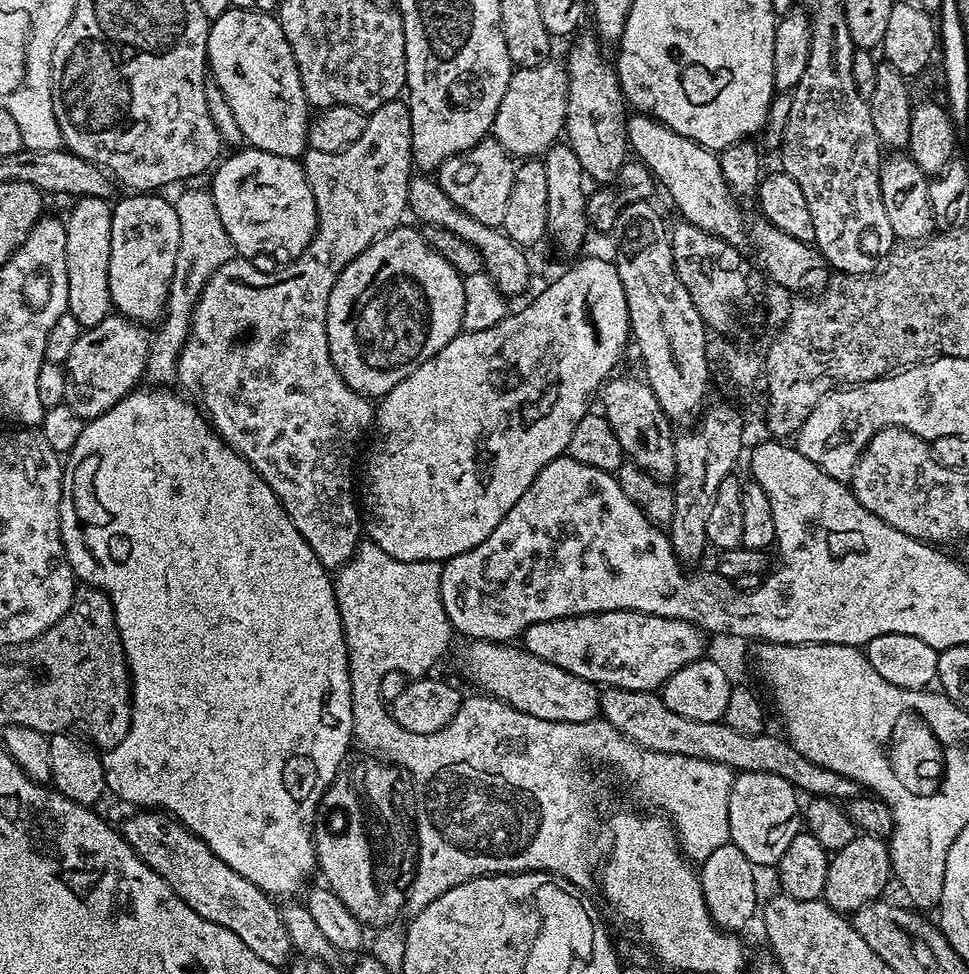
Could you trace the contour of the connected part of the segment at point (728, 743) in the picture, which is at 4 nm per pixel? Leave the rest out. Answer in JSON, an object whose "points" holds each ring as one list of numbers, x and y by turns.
{"points":[[605,687,600,693,600,716,614,730,626,734,626,738,630,738,646,750,718,762,736,774,778,774,778,778,786,778,786,782,793,784,801,793,808,792,809,797,829,796,832,800,849,802,862,792,858,782,846,778,846,774,834,774,834,770,818,766,796,750,783,735,751,736,740,734,719,720,694,722,694,718,682,718,682,714,674,714,674,710,666,706,659,691,643,692]]}

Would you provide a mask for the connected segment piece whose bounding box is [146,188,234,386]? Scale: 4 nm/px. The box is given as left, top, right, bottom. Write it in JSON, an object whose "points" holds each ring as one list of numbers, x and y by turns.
{"points":[[192,188,180,197,175,197,178,214,178,258,174,258,174,274,168,291,168,301,164,304,164,315,151,333,148,342,147,383,152,386,168,386,176,380,176,360,192,334,192,315,198,298,210,282,210,278,227,260,233,259,234,249,222,218,218,218,218,206,214,206,211,191]]}

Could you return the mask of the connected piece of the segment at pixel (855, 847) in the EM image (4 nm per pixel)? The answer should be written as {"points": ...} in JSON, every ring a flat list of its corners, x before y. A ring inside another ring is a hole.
{"points":[[858,834,854,842,849,842,842,846,842,850,831,853,822,899,835,912,851,914,870,901,881,899,885,895,884,887,892,879,892,863,887,843,879,836]]}

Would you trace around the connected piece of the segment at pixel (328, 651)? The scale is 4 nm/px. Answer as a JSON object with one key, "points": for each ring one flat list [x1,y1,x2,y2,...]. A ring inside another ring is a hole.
{"points":[[143,390,131,392,126,398,122,398,114,406,110,406,110,410,106,410,106,414,87,421,84,426,84,436,78,438,74,450,67,453,66,463,63,465,64,481,62,482,62,498,60,499,60,533,66,550,66,558,70,562,72,573,76,575,76,579,81,585,89,588,100,588,103,592,107,592,116,615,120,641,128,659,128,675,132,677,132,725,126,734,126,738,122,738,122,742,118,742,118,746,107,749,102,756,104,777,108,783,107,791,111,795,113,792,118,799,133,804,133,809,159,810,174,817,181,824,186,825,195,836,202,838,202,842,206,842,206,846,210,846,210,850,214,850,214,854,218,854,218,858,222,858,222,862,226,862,226,866,230,866,230,870,238,870,238,874,242,874,242,878,254,882,273,898,279,898,279,896,292,898,295,897,292,895,299,890,300,883,303,880,310,879,312,872,314,876,314,869,317,867,314,843,316,807,323,801,324,791,332,785,337,772,349,759,349,757,347,758,348,747,353,747,354,744,352,707,350,706,350,674,348,673,348,643,344,640,344,623,340,617,338,602,336,601,336,585,329,569,324,568,322,562,318,562,318,558,314,554,314,550,310,550,306,538,302,538,302,534,298,534,294,522,290,522,290,518,284,507,278,502,274,490,270,490,270,486,266,486,266,482,256,473,254,466,250,466,250,462,246,462,246,458,238,455,216,433,207,415,191,399,185,398,179,391,176,391,177,393,168,392,172,390,148,391,152,392,143,392]]}

